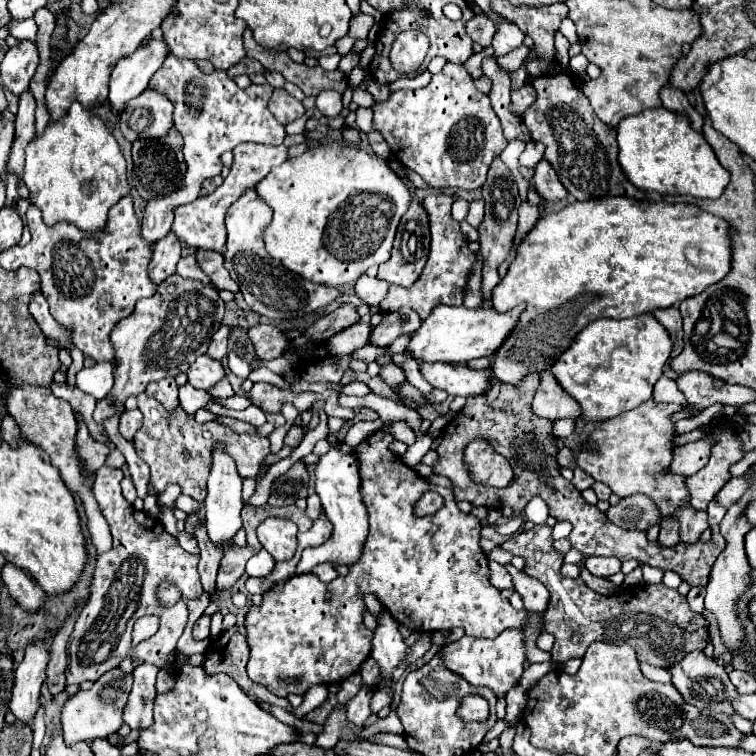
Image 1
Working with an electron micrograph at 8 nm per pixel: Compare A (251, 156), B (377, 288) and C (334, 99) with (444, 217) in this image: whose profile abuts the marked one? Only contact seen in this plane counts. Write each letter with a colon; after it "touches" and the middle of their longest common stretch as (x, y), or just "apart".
A: apart
B: touches (384, 296)
C: apart

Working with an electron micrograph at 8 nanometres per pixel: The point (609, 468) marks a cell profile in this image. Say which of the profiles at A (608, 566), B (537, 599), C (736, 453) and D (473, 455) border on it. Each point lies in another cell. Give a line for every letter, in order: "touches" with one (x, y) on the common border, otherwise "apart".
A: apart
B: apart
C: touches (689, 499)
D: apart

